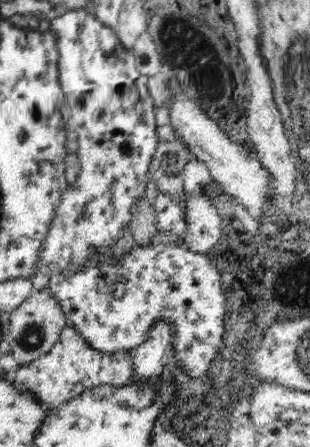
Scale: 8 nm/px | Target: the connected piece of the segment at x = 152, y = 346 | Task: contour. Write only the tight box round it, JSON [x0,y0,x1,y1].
[133,318,173,382]

